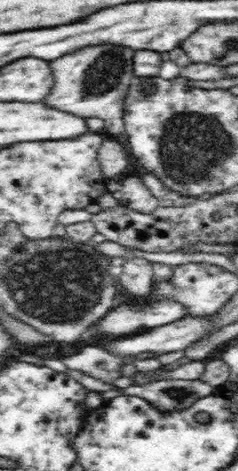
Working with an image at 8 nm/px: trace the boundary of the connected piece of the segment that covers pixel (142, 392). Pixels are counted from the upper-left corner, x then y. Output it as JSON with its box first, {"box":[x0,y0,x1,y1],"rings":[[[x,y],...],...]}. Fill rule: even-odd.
{"box":[101,378,212,410],"rings":[[[158,378],[141,384],[130,384],[120,390],[111,390],[101,393],[106,401],[120,395],[142,396],[160,410],[185,408],[196,399],[210,395],[212,386],[201,380],[187,380],[180,378]]]}

